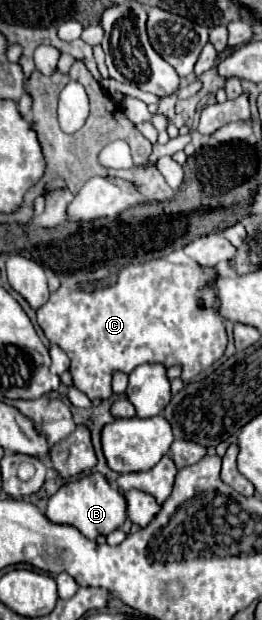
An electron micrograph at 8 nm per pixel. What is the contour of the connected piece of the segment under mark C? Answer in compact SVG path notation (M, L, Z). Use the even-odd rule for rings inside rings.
M159 258L143 264L123 266L115 284L101 286L105 278L109 278L109 270L103 268L95 272L71 274L61 282L61 288L51 292L49 300L37 310L37 324L43 328L49 342L59 346L71 360L69 372L73 376L73 386L85 392L89 398L109 398L113 394L111 374L115 370L129 374L133 368L149 362L181 366L181 380L187 384L193 376L201 374L223 356L227 348L225 324L221 314L217 314L217 300L213 298L213 290L205 290L205 294L201 294L201 286L205 286L209 280L199 266L177 266L165 258ZM197 298L205 298L205 306L201 306Z

